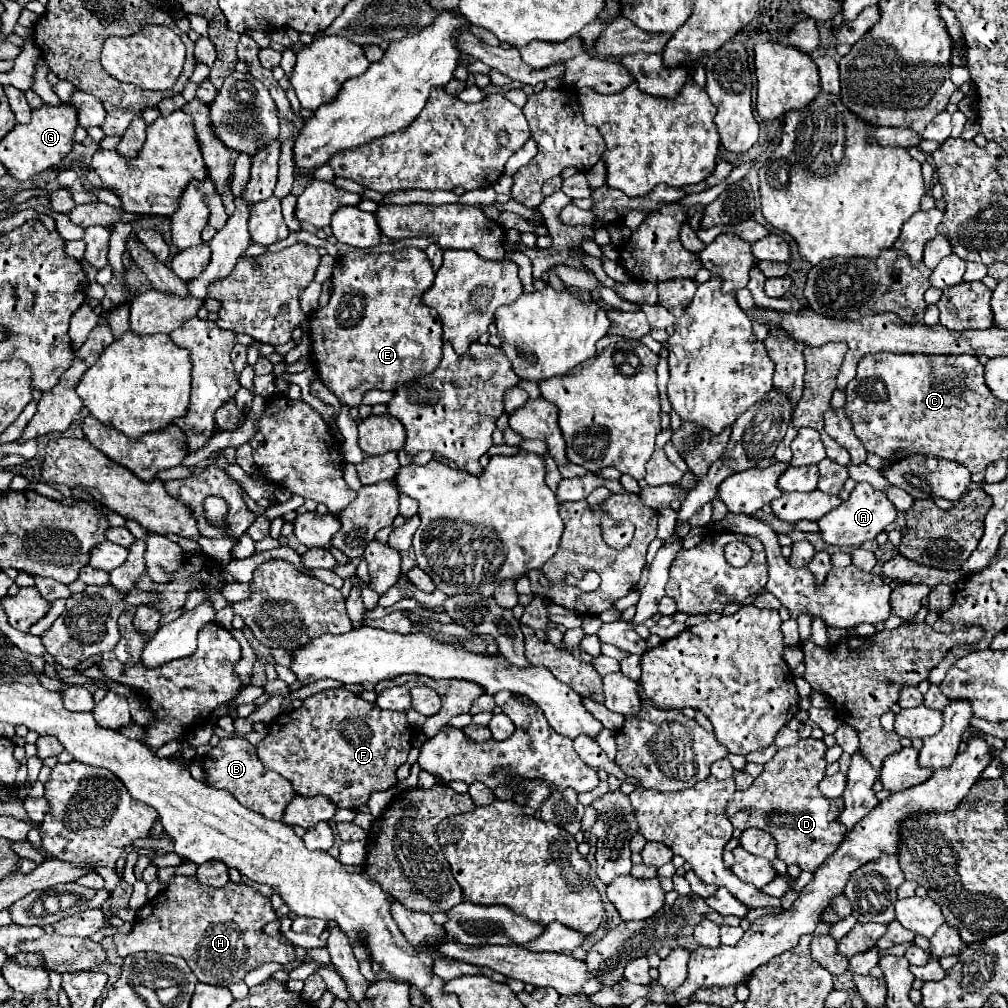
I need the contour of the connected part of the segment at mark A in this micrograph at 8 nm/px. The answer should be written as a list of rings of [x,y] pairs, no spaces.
[[[858,483],[854,487],[854,491],[850,493],[850,497],[846,501],[842,501],[840,507],[832,509],[830,513],[826,513],[820,519],[820,533],[822,539],[828,545],[840,545],[840,547],[856,547],[868,539],[876,539],[876,535],[886,529],[886,525],[894,523],[898,517],[896,507],[892,505],[892,501],[886,497],[884,491],[876,491],[870,483]]]

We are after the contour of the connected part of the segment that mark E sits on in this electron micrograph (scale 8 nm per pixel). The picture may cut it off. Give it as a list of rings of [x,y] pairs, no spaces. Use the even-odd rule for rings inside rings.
[[[402,249],[374,255],[368,251],[348,251],[336,261],[334,291],[328,305],[316,309],[310,317],[312,367],[318,379],[348,407],[360,407],[362,397],[372,389],[394,391],[420,375],[432,373],[442,359],[442,323],[434,309],[422,303],[422,295],[434,281],[434,269],[420,249]]]

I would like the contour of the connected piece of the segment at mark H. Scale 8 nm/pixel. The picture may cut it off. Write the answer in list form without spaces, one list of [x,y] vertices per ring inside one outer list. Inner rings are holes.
[[[176,875],[170,879],[168,889],[158,893],[154,899],[150,899],[138,913],[134,929],[126,935],[114,935],[114,943],[120,957],[126,957],[130,953],[138,951],[156,951],[156,953],[170,953],[176,957],[184,957],[188,961],[188,967],[198,977],[200,983],[228,987],[232,983],[240,983],[246,973],[254,971],[256,967],[264,963],[290,963],[296,959],[294,947],[290,943],[280,943],[278,937],[264,937],[262,925],[272,921],[274,909],[270,905],[270,899],[258,893],[248,883],[228,883],[224,889],[204,889],[204,885],[196,885],[194,877]]]

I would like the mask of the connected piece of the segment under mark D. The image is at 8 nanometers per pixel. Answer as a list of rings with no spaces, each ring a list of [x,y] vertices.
[[[800,739],[796,745],[778,749],[764,771],[746,791],[736,791],[728,801],[728,817],[740,831],[750,827],[768,831],[778,843],[778,859],[786,865],[796,863],[804,871],[816,871],[844,841],[844,825],[836,821],[840,801],[822,797],[818,783],[824,779],[826,745],[820,739]]]

